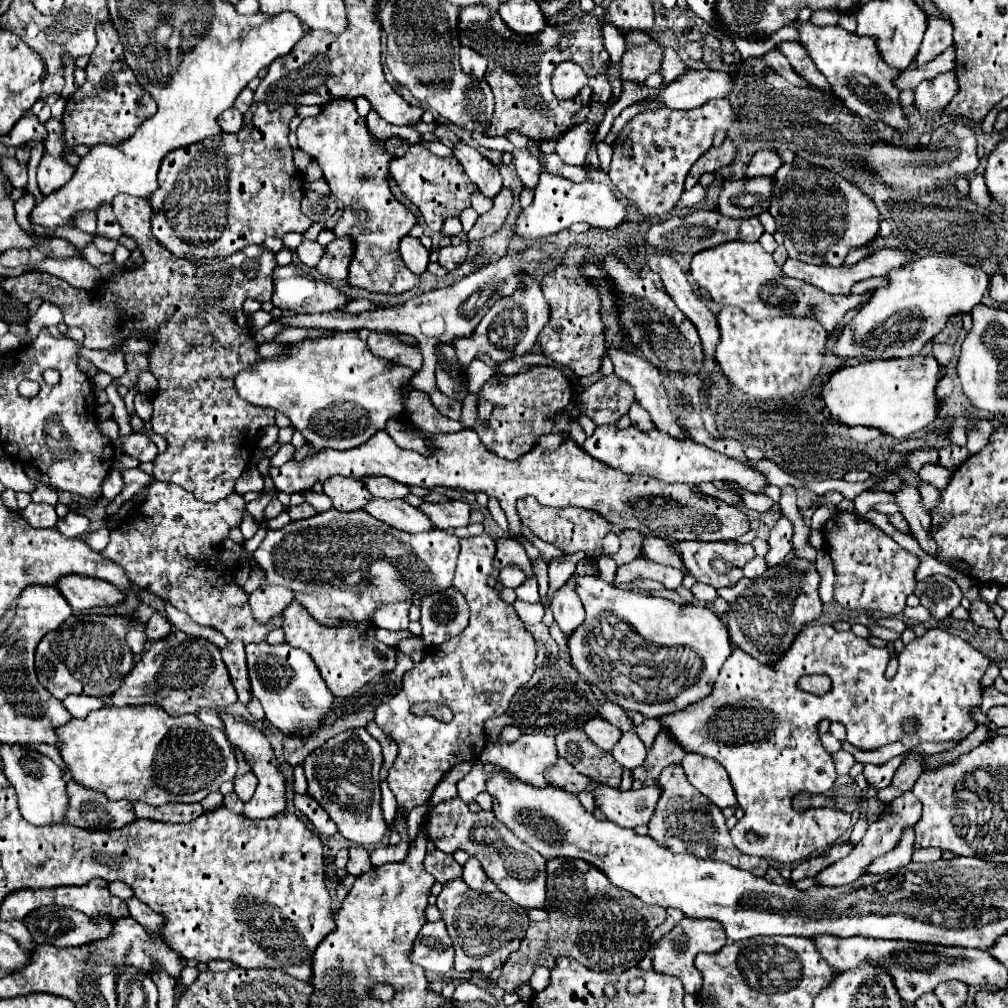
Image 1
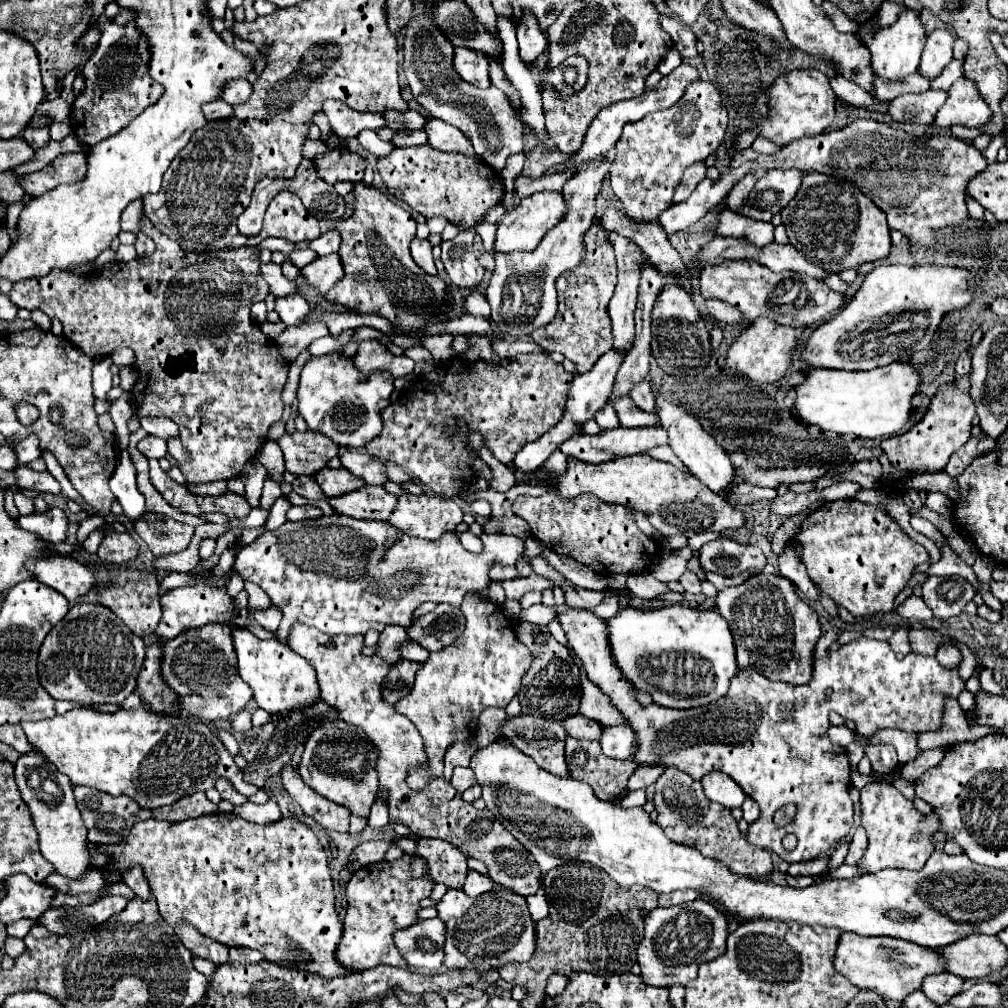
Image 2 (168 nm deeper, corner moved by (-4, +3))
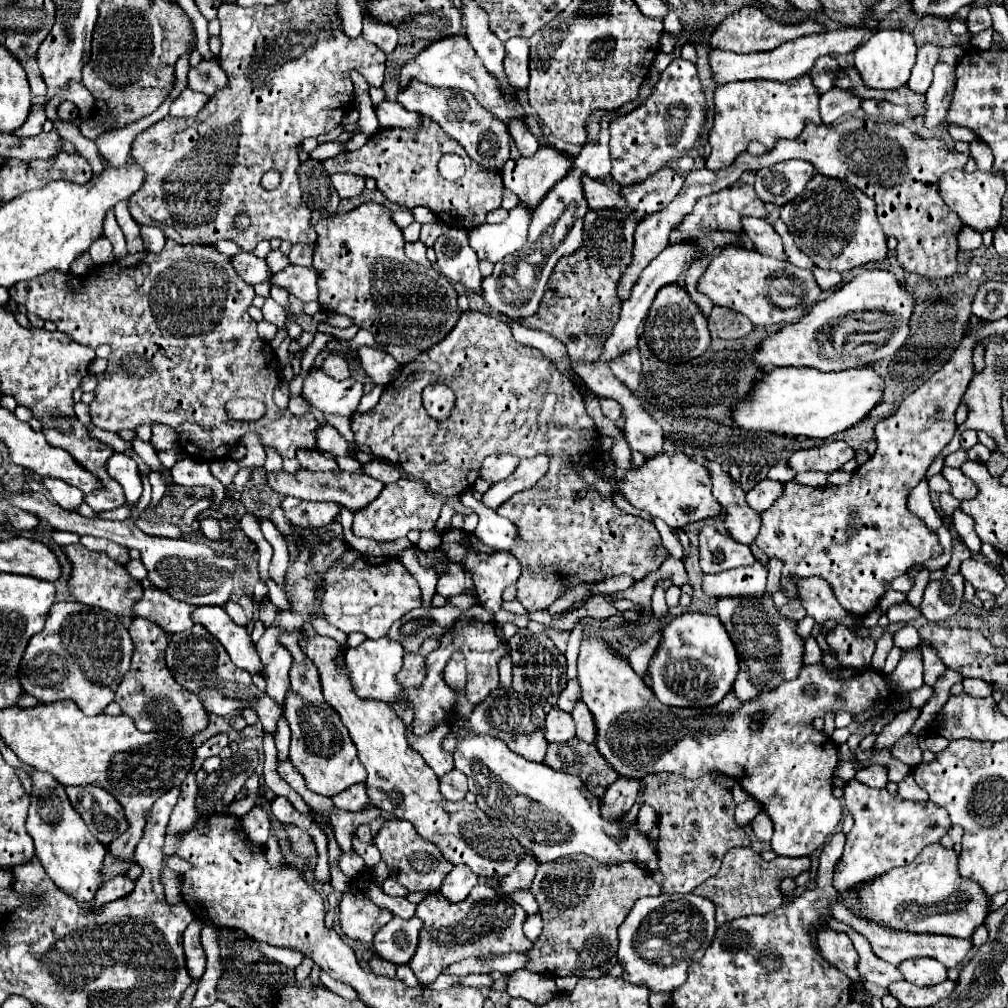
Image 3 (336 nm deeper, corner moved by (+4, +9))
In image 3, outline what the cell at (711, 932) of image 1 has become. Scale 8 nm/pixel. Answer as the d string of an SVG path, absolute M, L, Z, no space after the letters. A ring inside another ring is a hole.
M660 894L654 898L640 898L626 920L618 930L620 946L618 946L618 962L624 968L624 980L632 984L644 984L652 992L672 992L674 988L682 986L688 978L688 968L692 962L700 960L708 946L712 944L716 934L716 920L714 920L714 904L708 898L696 894Z

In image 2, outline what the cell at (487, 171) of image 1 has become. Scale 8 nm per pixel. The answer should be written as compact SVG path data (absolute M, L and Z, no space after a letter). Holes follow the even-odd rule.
M428 116L422 130L428 136L428 144L436 150L462 152L466 156L476 156L470 140L458 128L452 128L450 124L444 124L442 120L436 120L436 118Z

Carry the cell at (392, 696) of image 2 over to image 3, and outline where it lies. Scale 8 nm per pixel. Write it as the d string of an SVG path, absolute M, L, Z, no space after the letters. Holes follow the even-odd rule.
M404 654L404 666L396 676L402 688L418 686L424 680L424 656L420 654Z

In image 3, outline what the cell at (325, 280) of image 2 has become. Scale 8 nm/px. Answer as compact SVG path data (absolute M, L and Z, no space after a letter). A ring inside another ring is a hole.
M290 264L288 268L284 268L282 272L272 276L272 284L284 286L296 298L300 298L304 302L310 302L310 300L316 300L318 278L320 278L320 272L314 266L306 268L306 266Z

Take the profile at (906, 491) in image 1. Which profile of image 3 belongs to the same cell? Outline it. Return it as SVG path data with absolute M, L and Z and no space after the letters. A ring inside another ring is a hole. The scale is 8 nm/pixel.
M968 558L960 564L960 574L976 588L976 590L988 590L992 592L994 596L998 596L1006 584L1004 584L1004 578L1002 574L992 568L990 564L982 562L982 560L974 560L974 558Z

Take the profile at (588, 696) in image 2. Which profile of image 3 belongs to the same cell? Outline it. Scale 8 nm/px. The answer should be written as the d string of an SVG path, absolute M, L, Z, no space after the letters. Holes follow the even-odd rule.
M574 678L574 680L568 682L568 686L564 688L564 692L560 694L560 698L558 698L558 708L564 710L564 712L570 712L580 700L582 700L582 690L580 690L578 680Z

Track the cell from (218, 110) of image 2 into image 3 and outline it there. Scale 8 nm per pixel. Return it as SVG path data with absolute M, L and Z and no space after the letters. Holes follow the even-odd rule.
M186 88L170 106L170 114L178 116L178 118L190 118L196 116L206 104L208 104L210 96L202 94L202 92L194 92L190 88Z

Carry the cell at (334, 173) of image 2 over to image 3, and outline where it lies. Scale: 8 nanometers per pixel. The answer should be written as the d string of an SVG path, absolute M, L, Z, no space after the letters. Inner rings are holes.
M424 118L424 126L418 130L396 130L386 128L370 136L370 140L356 152L344 152L336 158L322 162L324 170L328 174L336 172L350 172L360 176L372 176L376 180L378 190L394 204L404 208L416 208L426 206L430 208L446 226L450 228L462 228L472 230L480 224L484 224L484 218L490 210L498 208L502 202L502 176L498 170L482 168L480 164L472 162L472 158L466 154L466 150L436 122L430 118ZM454 152L464 158L466 164L466 176L462 176L456 182L448 182L438 174L438 160L446 154Z

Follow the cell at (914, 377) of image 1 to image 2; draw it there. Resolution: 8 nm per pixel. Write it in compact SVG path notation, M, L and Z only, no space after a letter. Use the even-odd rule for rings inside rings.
M894 362L888 366L880 366L868 372L846 372L846 370L822 370L810 368L806 370L806 380L796 386L794 412L806 426L818 426L822 432L834 434L854 434L858 438L888 438L902 430L912 412L912 396L920 386L918 370L912 364Z

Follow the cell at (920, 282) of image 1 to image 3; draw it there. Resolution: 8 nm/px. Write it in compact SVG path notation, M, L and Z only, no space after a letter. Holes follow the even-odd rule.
M864 270L854 280L832 292L826 300L796 324L784 326L766 338L754 360L764 366L810 366L822 372L838 372L848 368L870 366L880 358L896 354L910 336L910 318L916 298L898 284L888 270Z

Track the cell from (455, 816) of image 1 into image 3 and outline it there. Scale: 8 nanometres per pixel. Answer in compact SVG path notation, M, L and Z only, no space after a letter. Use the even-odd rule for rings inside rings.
M314 634L302 636L300 646L320 672L324 702L340 714L358 748L358 758L368 772L366 794L370 802L400 820L412 822L416 832L440 846L444 858L452 864L466 864L478 876L508 876L524 856L524 848L514 838L506 838L502 824L496 818L490 818L476 804L468 804L466 800L450 802L442 796L438 790L438 776L424 758L410 748L404 722L392 710L392 704L374 698L360 698L356 694L346 664L338 664L338 656L344 652L338 642L328 636Z

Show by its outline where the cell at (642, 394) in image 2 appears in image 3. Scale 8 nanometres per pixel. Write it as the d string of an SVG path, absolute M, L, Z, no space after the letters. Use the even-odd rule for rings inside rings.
M630 350L630 354L622 354L616 362L612 362L610 370L614 372L616 378L620 378L632 392L636 392L640 384L640 374L642 374L642 364L638 350Z

